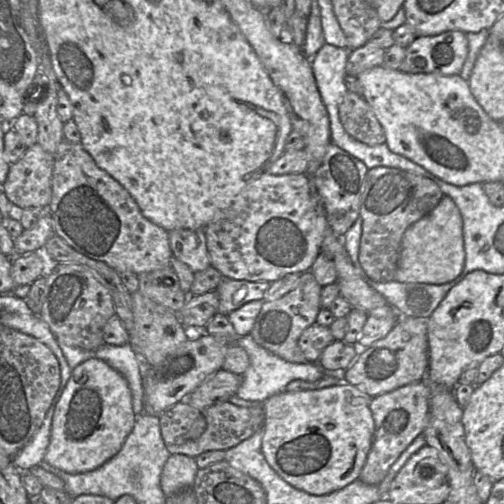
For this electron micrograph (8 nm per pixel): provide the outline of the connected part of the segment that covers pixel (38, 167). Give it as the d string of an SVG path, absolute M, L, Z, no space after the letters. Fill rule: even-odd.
M36 143L27 148L17 162L10 164L1 191L16 211L34 207L47 209L52 198L53 168L54 156L46 152L39 143Z

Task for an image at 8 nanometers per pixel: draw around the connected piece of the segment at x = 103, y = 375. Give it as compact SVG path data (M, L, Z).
M91 358L72 370L55 409L44 461L70 474L95 470L120 451L137 417L126 379L103 360Z

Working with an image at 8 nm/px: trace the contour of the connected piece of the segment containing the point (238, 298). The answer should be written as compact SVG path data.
M223 278L215 291L218 293L218 313L229 315L232 311L253 300L263 300L271 283Z

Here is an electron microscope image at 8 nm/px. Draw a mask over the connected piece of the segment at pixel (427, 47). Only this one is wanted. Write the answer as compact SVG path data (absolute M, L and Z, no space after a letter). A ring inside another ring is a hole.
M450 30L434 36L417 36L405 50L405 58L399 68L402 72L413 73L422 69L425 73L457 75L461 72L468 54L467 34L459 30ZM419 57L425 59L424 67L416 64Z

